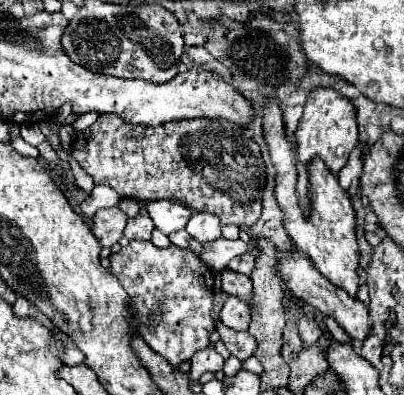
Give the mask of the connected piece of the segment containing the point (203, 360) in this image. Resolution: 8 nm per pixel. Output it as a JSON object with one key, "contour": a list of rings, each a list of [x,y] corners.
{"contour":[[[213,345],[205,347],[203,351],[197,351],[191,357],[191,371],[189,377],[191,379],[199,379],[203,373],[207,371],[221,371],[223,369],[223,357],[213,349]]]}

